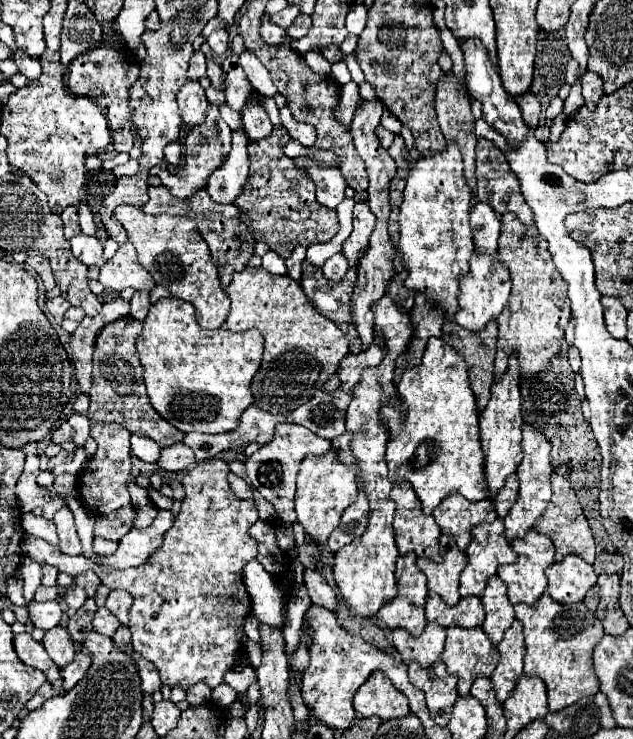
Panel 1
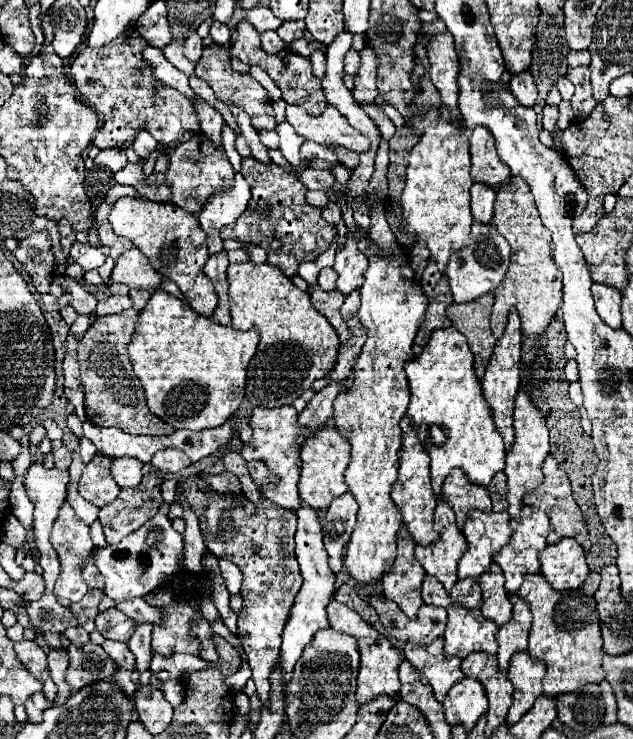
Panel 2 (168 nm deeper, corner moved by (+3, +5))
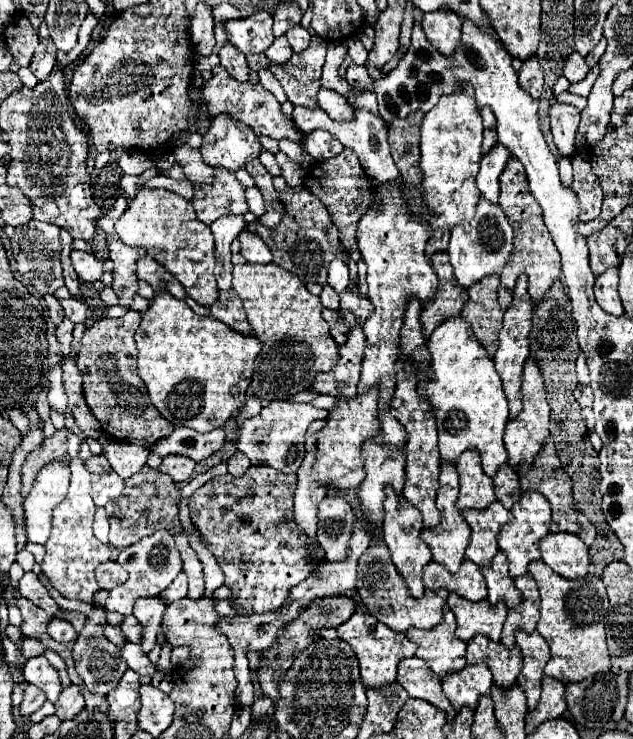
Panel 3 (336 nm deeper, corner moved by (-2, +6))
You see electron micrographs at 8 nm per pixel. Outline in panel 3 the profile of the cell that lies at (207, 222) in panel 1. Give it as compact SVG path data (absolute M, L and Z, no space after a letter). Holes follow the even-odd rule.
M235 290L219 292L217 302L211 306L211 316L215 320L225 322L229 328L237 330L243 336L255 336L255 332L251 330L251 326L247 322L241 298L235 294Z

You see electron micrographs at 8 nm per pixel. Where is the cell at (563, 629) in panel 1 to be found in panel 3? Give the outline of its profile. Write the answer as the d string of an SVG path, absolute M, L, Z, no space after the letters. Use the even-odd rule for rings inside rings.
M541 560L531 562L529 572L537 580L541 594L541 618L537 622L537 632L549 642L551 648L551 660L545 666L545 674L569 684L581 682L587 676L609 672L611 664L605 644L605 612L609 602L601 578L587 574L577 580L567 580Z

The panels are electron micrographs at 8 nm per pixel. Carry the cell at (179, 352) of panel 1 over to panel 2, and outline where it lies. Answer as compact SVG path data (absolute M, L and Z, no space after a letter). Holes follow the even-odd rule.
M162 289L140 311L128 355L154 415L174 429L202 431L224 425L244 399L246 367L256 353L258 331L236 331L214 323Z

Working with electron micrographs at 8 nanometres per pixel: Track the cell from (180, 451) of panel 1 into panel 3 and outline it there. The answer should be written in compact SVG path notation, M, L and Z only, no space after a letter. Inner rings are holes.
M171 454L171 456L165 456L159 470L167 476L171 476L175 482L185 482L191 478L191 474L195 472L195 462L187 456L177 456L177 454Z

